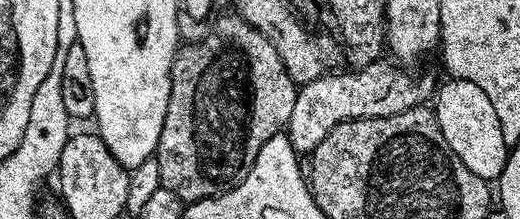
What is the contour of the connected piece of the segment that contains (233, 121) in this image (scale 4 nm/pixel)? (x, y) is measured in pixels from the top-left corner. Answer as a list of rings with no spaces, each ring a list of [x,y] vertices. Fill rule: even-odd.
[[[225,16],[218,26],[217,32],[209,36],[209,52],[205,48],[200,48],[197,42],[185,42],[177,49],[177,55],[173,57],[171,66],[171,94],[167,102],[167,118],[163,118],[163,130],[159,134],[156,160],[159,164],[160,187],[171,190],[183,202],[192,202],[194,200],[206,200],[212,196],[217,196],[221,192],[234,188],[251,170],[255,158],[259,158],[259,150],[263,150],[263,142],[267,142],[271,137],[278,135],[288,125],[291,118],[291,110],[295,107],[295,98],[297,97],[298,85],[294,84],[291,74],[283,66],[283,58],[279,58],[279,50],[256,28],[252,28],[248,22],[240,18]]]

